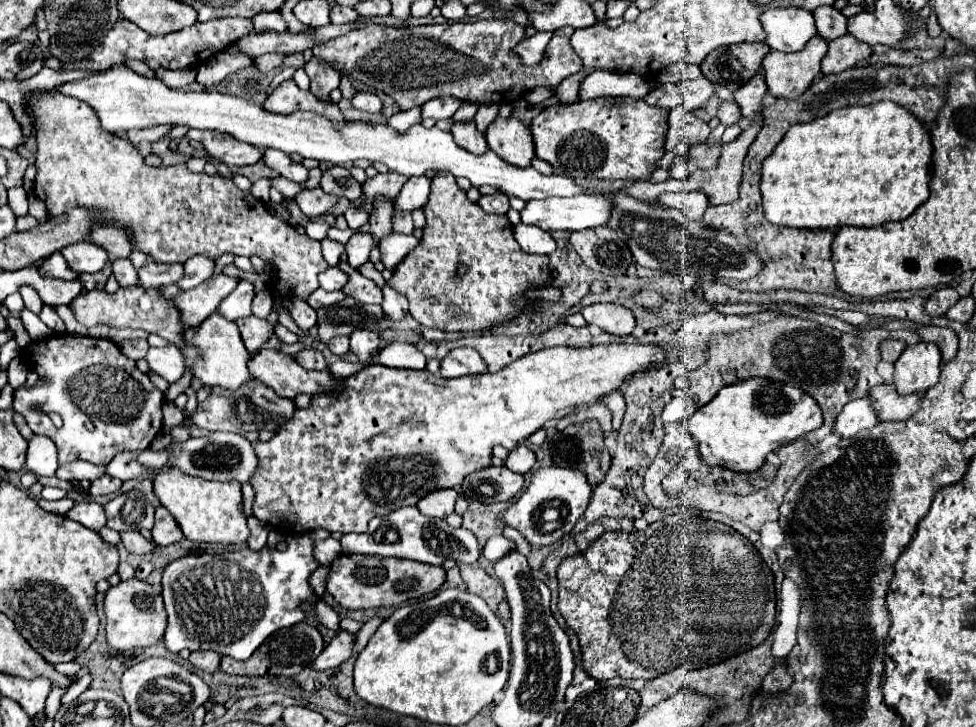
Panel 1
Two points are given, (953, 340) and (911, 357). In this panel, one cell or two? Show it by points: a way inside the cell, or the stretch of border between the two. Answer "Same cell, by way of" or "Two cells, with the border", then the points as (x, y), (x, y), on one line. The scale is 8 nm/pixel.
Two cells, with the border (922, 340), (931, 342), (932, 344), (939, 346), (942, 355), (942, 363)

